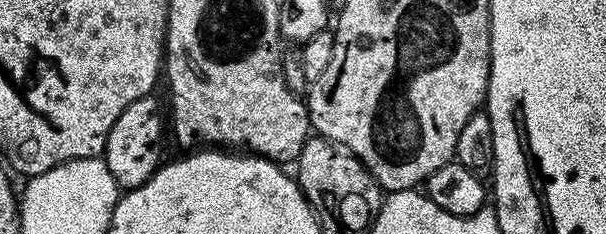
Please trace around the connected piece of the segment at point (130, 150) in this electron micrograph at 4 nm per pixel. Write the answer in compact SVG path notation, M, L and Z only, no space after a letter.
M148 94L143 99L132 101L132 105L120 113L116 125L112 125L108 133L104 158L119 188L133 189L144 185L160 166L163 158L162 130L167 130L168 123L165 118L162 120L162 107L154 98L153 94Z

